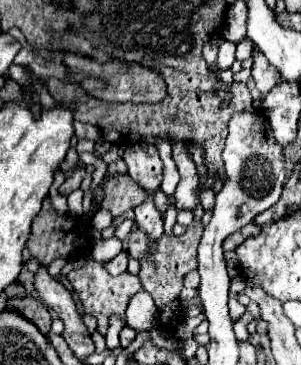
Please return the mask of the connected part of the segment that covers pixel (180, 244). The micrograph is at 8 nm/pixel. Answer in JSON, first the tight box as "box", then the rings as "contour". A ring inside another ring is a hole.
{"box":[126,219,204,335],"contour":[[[194,219],[184,235],[180,237],[172,237],[172,235],[162,235],[160,241],[156,241],[154,245],[150,243],[148,235],[140,229],[134,229],[130,233],[128,239],[128,247],[126,253],[132,259],[140,261],[140,283],[142,287],[152,295],[156,307],[158,307],[158,325],[162,327],[162,331],[166,331],[168,335],[174,335],[176,327],[182,321],[182,305],[180,305],[180,291],[182,291],[182,279],[188,271],[196,269],[196,243],[200,243],[200,231],[204,229],[200,219]]]}

